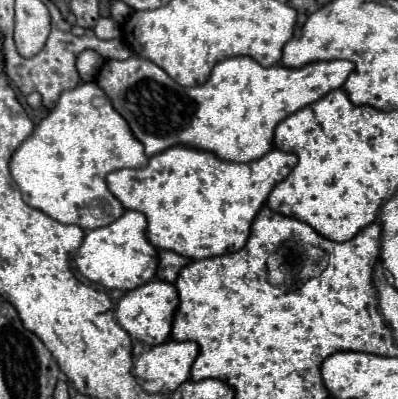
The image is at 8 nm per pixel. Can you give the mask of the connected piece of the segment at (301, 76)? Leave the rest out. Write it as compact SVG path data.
M130 56L128 60L108 60L100 68L96 82L108 94L114 108L126 118L134 136L144 144L148 156L154 156L176 144L186 144L186 146L198 146L200 150L210 150L218 154L218 158L228 162L254 162L272 150L274 128L284 118L302 110L304 106L314 104L324 94L342 88L352 70L354 64L350 60L312 62L302 68L288 68L284 64L274 64L264 68L250 56L234 56L218 62L206 84L184 88L178 86L154 62L140 56Z

